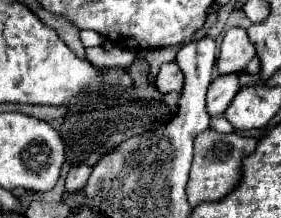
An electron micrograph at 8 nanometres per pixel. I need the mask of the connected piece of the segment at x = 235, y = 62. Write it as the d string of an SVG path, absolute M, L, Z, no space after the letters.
M231 28L227 30L221 42L217 70L219 74L241 72L253 56L255 56L255 46L247 38L247 32L243 28Z

